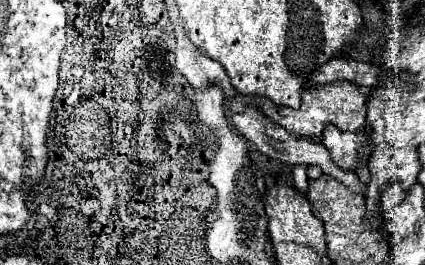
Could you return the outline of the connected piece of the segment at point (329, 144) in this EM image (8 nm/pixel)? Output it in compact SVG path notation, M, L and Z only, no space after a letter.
M328 125L322 133L320 143L330 151L334 163L342 169L354 171L358 167L358 147L368 143L364 133L340 131L334 125Z

